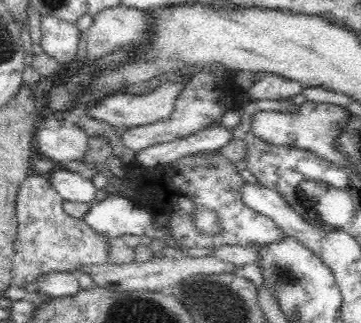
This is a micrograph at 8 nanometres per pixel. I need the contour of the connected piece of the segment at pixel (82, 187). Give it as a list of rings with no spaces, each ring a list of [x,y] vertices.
[[[61,166],[47,175],[47,182],[65,202],[89,203],[101,195],[90,179]]]

